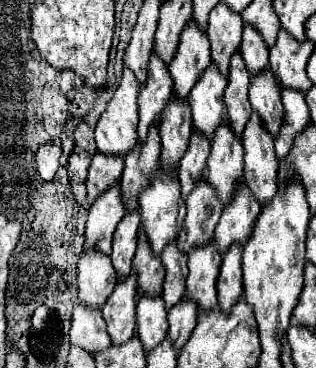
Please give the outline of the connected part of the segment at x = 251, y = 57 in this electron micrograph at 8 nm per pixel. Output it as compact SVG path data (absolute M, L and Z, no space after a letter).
M250 24L244 26L240 54L246 60L250 74L256 74L268 66L268 44L260 38L260 32Z

